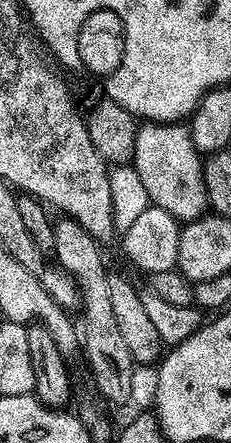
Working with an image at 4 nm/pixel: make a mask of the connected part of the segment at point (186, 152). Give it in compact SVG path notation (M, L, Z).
M144 122L139 128L138 145L135 147L133 166L141 185L145 185L148 200L165 213L178 219L180 224L194 223L208 214L209 202L205 177L204 156L193 145L190 130L182 122Z

